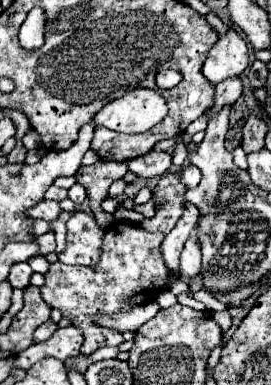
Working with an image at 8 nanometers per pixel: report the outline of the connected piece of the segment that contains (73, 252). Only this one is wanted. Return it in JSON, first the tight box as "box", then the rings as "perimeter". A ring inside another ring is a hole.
{"box":[59,212,103,264],"perimeter":[[[75,212],[67,220],[67,246],[59,254],[65,264],[95,264],[101,252],[103,228],[87,212]]]}

